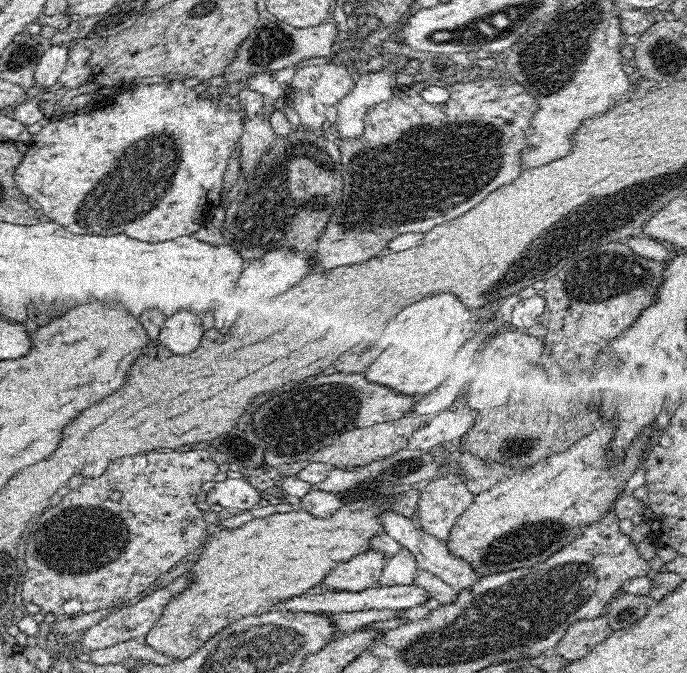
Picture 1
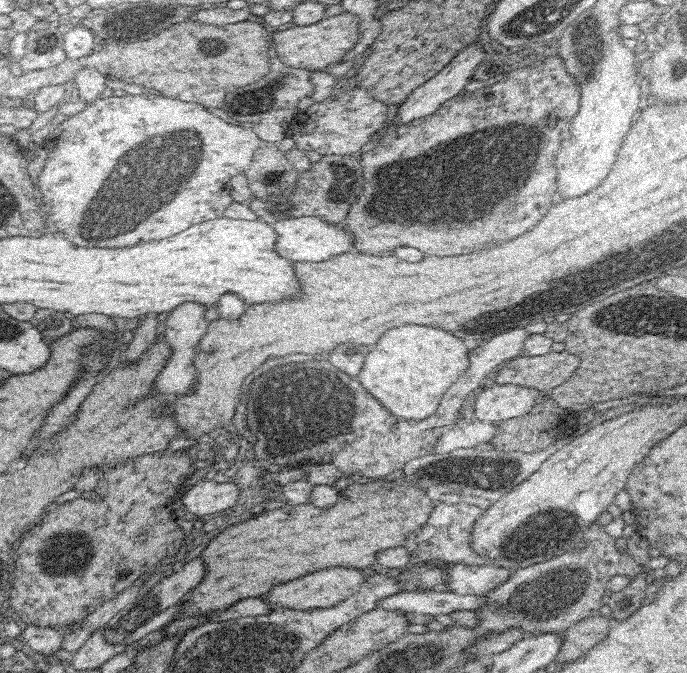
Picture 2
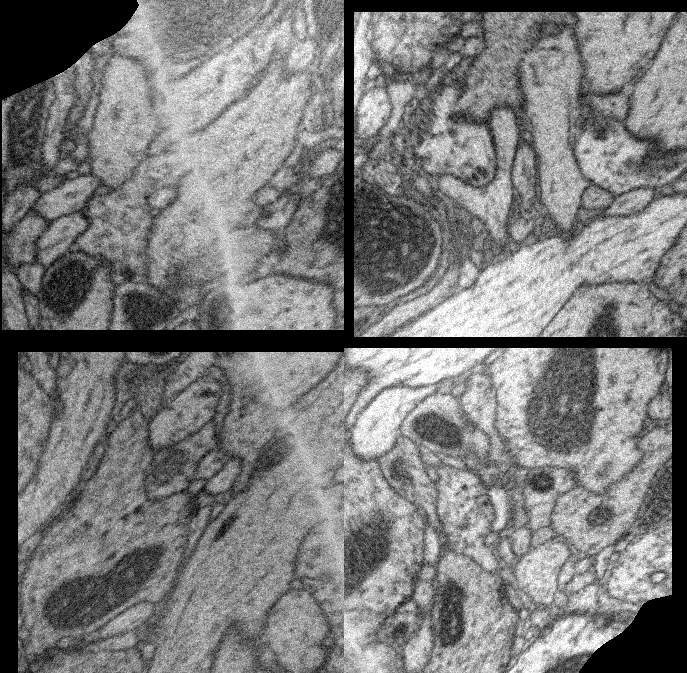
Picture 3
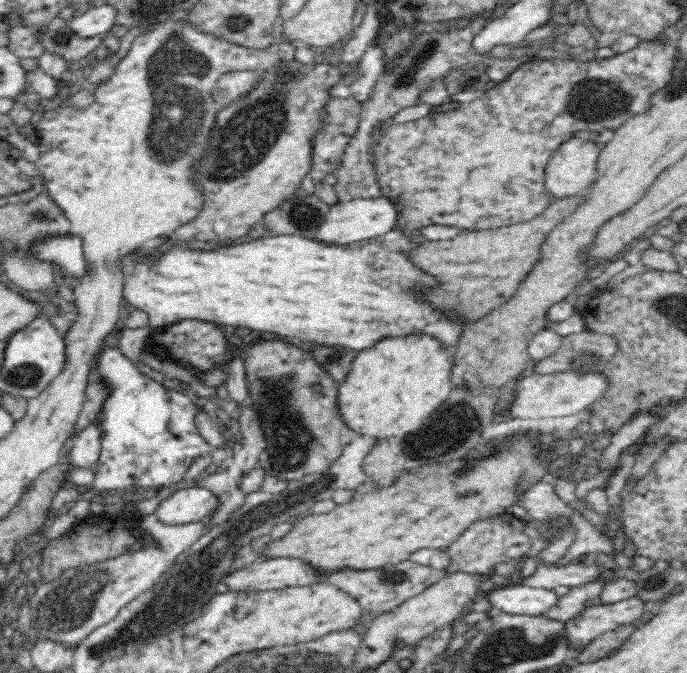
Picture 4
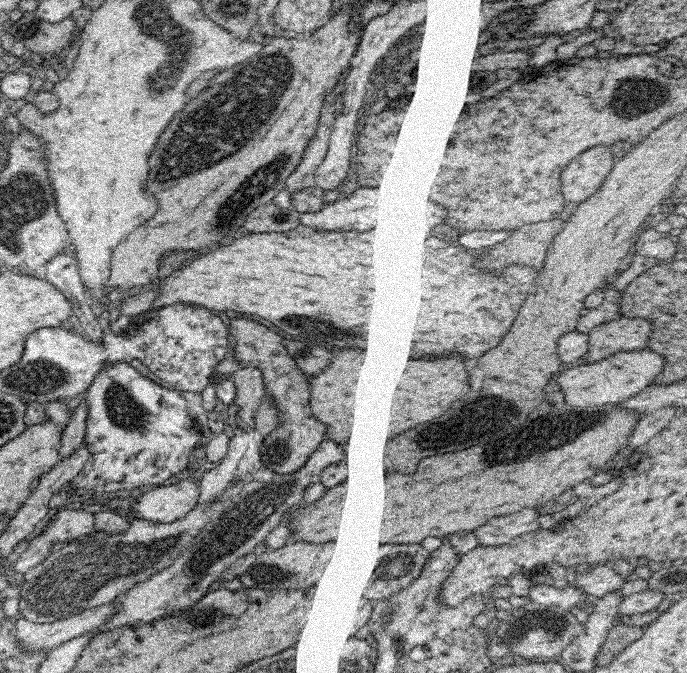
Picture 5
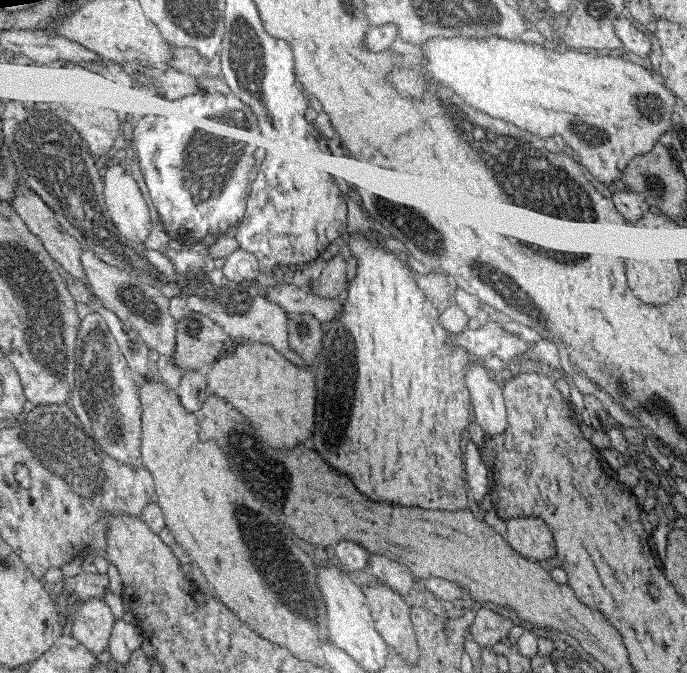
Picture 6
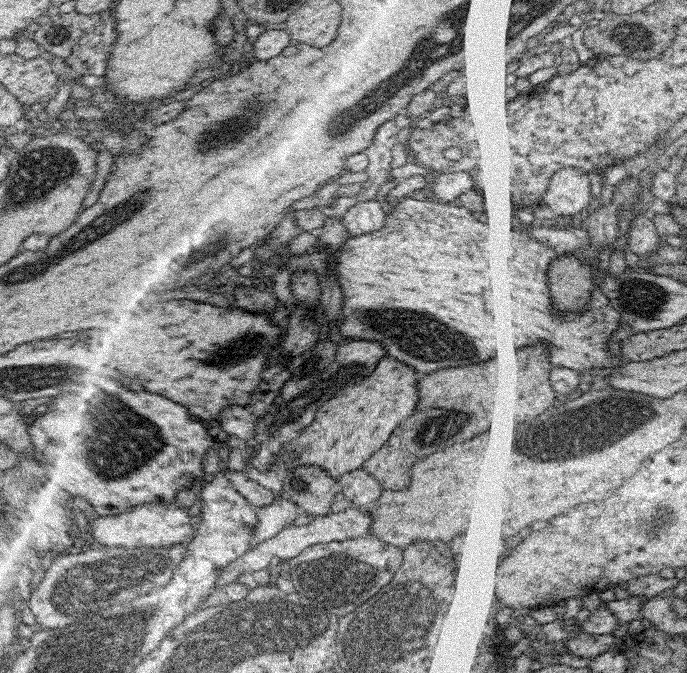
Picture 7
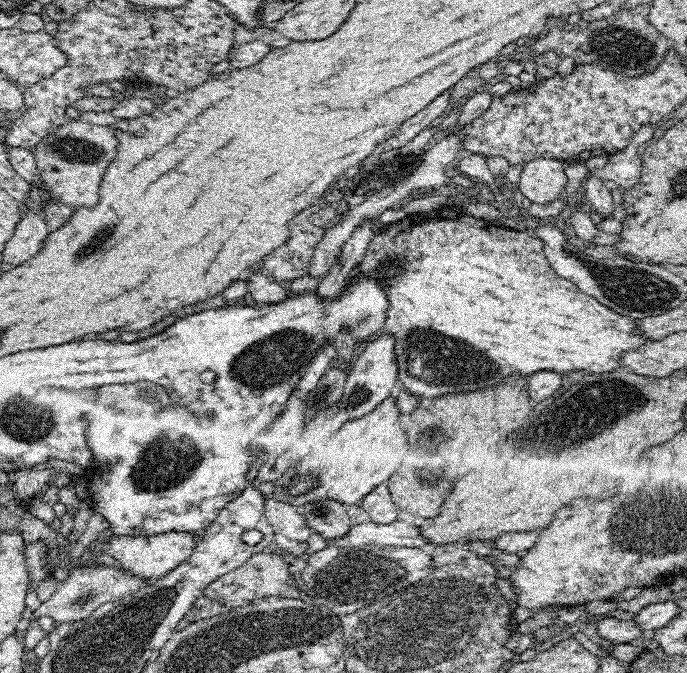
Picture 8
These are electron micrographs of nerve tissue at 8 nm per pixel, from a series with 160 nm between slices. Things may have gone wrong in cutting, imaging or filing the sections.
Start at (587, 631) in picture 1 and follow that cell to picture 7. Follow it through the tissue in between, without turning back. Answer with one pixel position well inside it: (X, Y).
(655, 657)

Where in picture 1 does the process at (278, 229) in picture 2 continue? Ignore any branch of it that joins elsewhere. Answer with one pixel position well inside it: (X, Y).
(273, 274)

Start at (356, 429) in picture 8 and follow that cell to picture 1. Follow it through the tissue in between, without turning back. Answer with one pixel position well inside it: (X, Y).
(423, 340)

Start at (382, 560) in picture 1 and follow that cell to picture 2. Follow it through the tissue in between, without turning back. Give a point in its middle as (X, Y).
(321, 589)

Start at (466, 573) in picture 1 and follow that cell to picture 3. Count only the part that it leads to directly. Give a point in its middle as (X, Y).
(58, 238)

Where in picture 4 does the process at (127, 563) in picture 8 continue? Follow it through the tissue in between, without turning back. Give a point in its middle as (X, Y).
(190, 505)

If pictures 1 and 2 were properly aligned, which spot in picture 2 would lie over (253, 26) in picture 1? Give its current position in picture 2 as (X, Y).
(257, 74)

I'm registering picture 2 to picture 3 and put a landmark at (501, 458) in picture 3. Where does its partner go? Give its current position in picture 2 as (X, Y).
(250, 141)

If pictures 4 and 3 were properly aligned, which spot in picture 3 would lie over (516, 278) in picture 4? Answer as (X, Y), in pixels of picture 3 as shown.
(264, 495)

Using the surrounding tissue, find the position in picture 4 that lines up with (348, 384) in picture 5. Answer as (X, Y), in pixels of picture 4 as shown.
(368, 399)

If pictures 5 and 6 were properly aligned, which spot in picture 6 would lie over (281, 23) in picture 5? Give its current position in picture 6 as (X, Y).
(636, 222)

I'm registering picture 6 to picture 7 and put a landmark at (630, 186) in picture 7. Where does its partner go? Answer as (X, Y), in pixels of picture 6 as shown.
(545, 596)

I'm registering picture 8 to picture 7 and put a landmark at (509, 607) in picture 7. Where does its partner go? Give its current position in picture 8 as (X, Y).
(511, 610)

